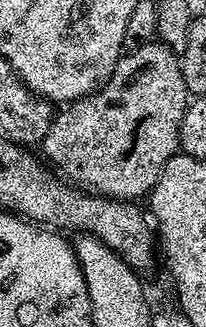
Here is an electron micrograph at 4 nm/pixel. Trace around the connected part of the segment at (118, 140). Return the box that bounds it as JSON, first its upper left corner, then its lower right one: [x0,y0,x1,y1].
[42,40,190,200]

